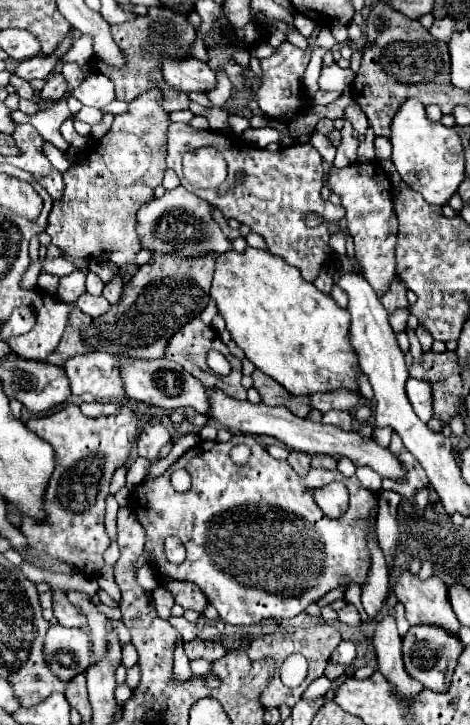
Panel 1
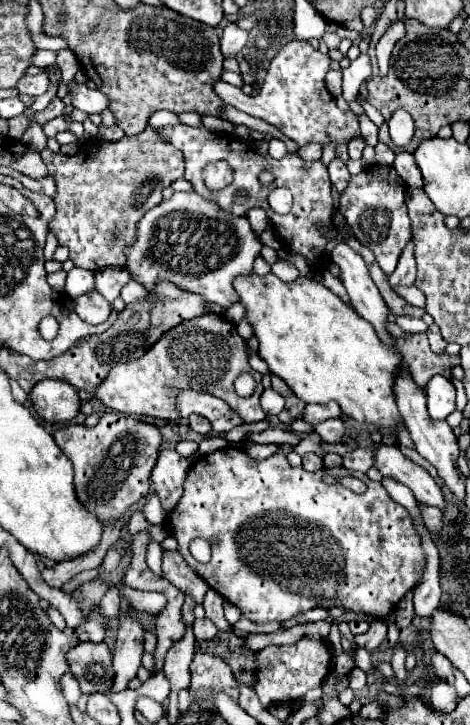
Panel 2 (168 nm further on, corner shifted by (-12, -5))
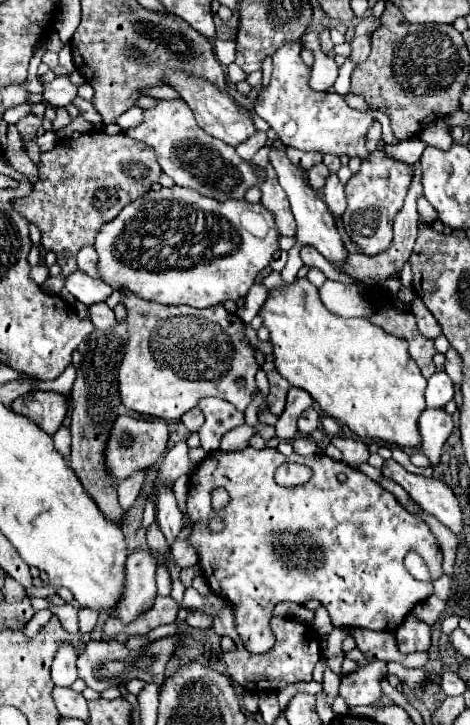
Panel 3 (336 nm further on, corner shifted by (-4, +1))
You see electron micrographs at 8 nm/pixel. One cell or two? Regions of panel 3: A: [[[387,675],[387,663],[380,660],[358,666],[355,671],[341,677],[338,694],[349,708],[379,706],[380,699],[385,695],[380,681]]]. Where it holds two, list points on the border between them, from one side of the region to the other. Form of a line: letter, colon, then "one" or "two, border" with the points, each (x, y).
A: one

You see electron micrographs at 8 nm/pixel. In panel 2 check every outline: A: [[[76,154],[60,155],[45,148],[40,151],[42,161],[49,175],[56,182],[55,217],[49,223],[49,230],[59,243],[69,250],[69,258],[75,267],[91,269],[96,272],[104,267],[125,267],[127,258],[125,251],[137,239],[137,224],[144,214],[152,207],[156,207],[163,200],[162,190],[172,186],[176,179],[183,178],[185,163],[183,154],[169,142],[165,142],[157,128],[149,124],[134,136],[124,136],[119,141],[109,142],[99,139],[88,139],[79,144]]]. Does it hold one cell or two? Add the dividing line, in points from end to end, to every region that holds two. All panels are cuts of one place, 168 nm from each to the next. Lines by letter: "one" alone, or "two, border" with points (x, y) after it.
A: one

